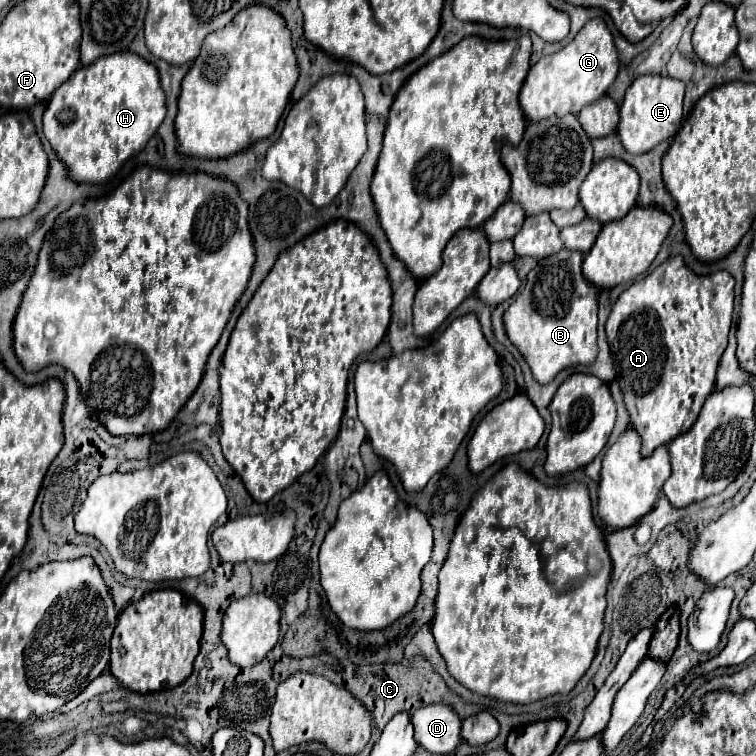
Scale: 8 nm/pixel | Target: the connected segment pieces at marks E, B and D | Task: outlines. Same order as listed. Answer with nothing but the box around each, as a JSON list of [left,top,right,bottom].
[[617,75,685,155],[505,249,597,383],[411,705,461,755]]

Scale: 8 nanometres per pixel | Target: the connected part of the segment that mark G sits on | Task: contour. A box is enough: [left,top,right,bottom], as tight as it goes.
[519,17,619,121]

